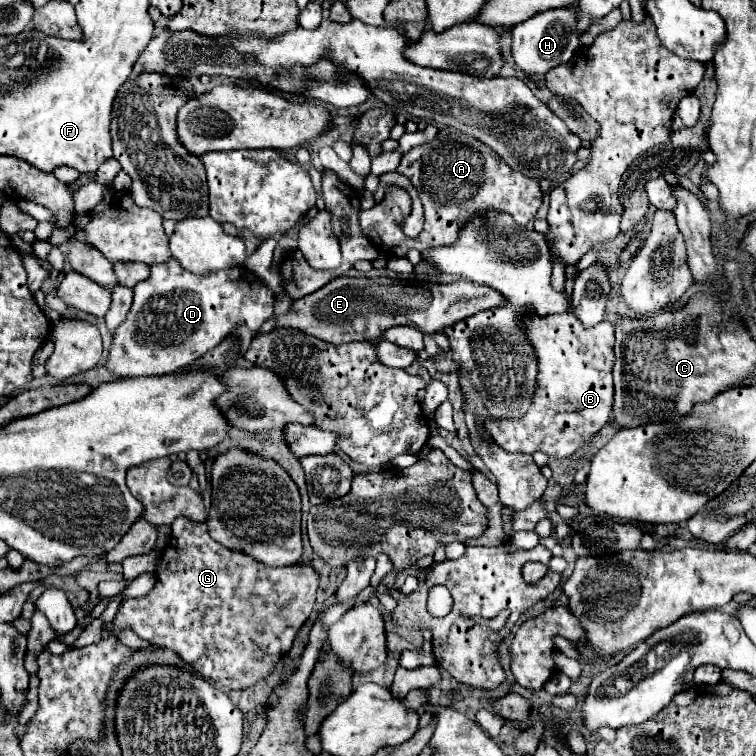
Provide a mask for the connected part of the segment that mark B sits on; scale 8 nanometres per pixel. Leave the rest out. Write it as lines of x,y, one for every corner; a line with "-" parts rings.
574,312
532,316
522,320
526,338
538,354
538,390
522,420
486,422
490,436
508,452
546,452
550,458
566,458
588,444
612,414
612,366
614,328
603,320
598,328
582,328

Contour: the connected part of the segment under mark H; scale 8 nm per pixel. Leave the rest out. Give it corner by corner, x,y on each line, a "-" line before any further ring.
572,8
548,10
528,18
524,24
516,24
512,28
512,58
516,66
526,76
534,76
534,74
546,74
554,66
566,64
580,46
580,40
574,32
574,24
576,24
576,16

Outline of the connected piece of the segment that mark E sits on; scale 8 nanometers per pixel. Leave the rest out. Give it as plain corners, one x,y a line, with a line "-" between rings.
340,276
324,288
294,300
292,310
278,318
276,326
298,328
318,340
330,344
348,344
364,340
380,340
384,330
394,326
410,326
422,334
436,334
482,310
500,308
508,302
494,288
456,280
450,284
430,284
424,280
404,278
348,278

